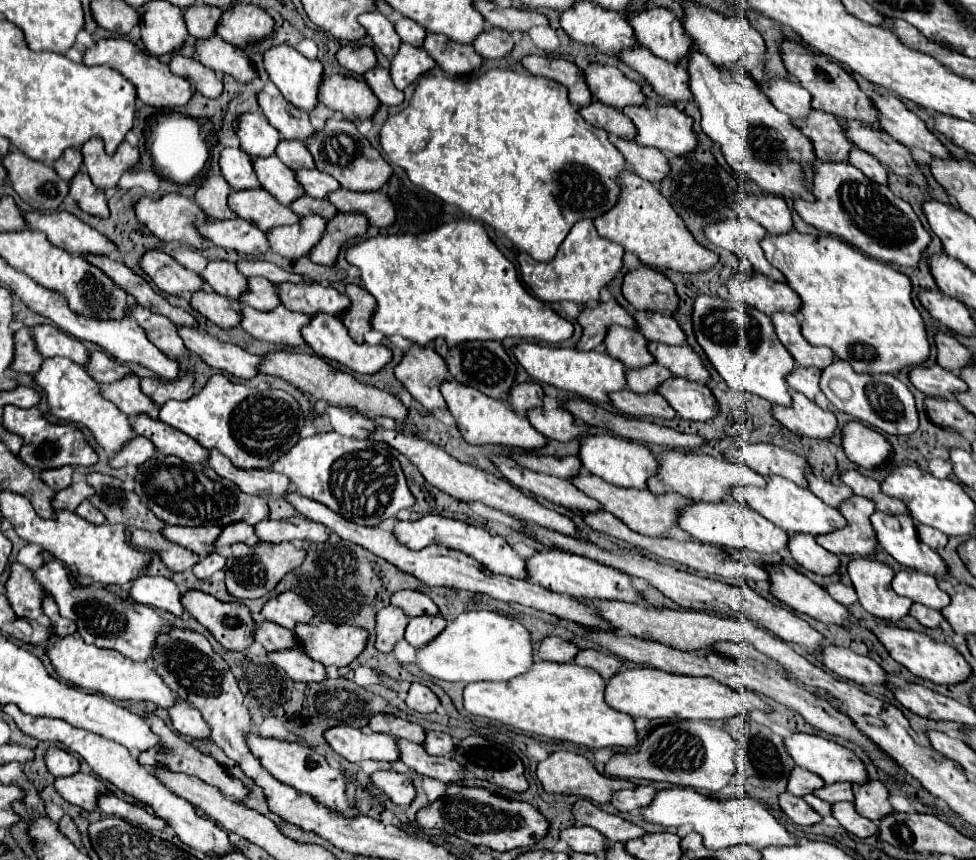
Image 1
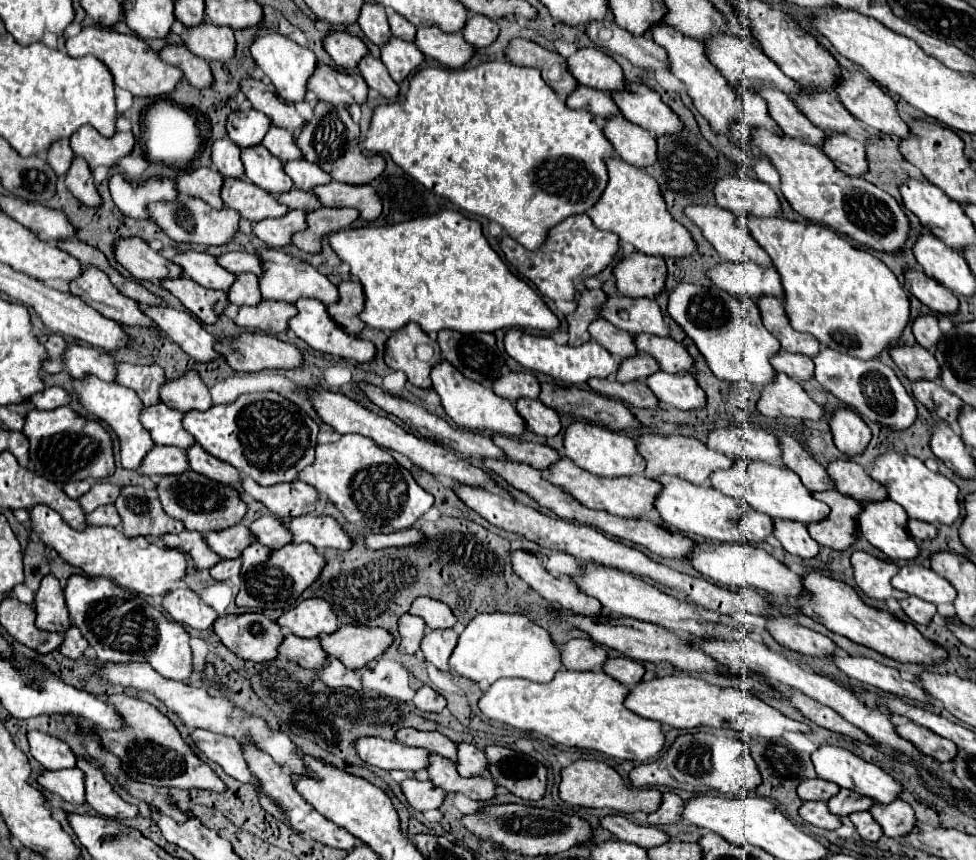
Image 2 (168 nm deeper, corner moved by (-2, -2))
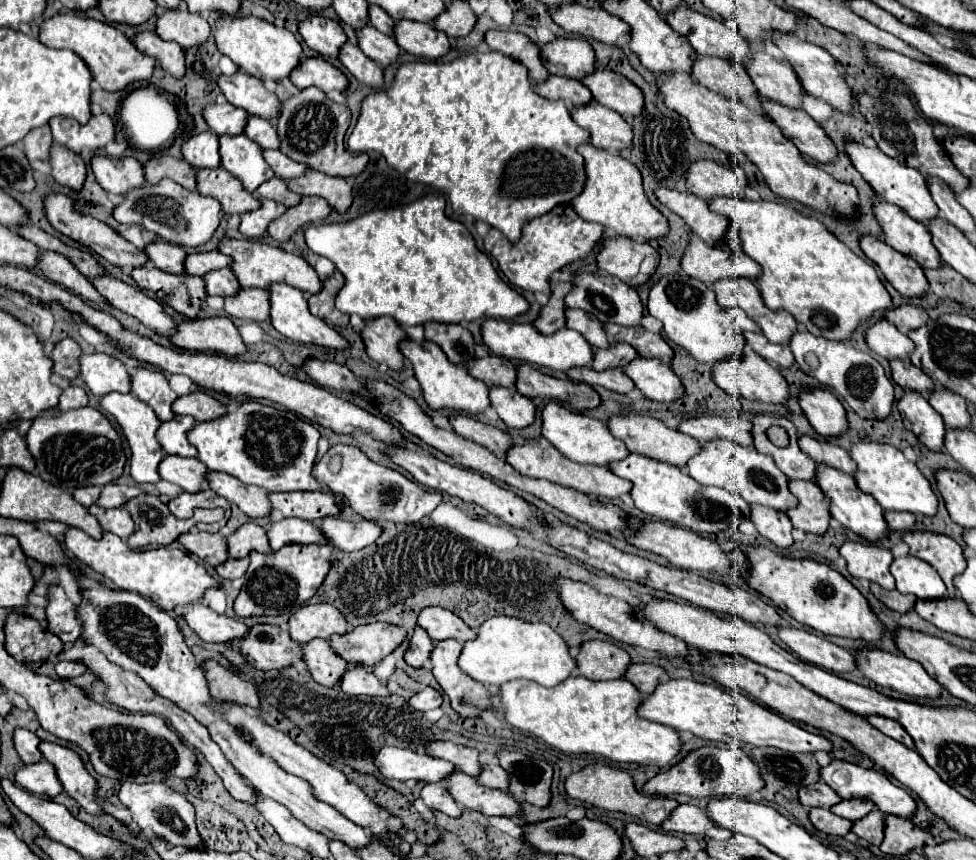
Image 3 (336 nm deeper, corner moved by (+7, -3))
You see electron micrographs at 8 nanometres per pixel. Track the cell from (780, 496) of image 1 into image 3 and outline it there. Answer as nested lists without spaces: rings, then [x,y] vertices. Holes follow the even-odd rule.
[[[710,440],[710,442],[702,444],[702,452],[688,460],[686,472],[698,484],[716,486],[716,488],[724,488],[724,490],[740,494],[748,504],[762,504],[762,506],[774,508],[776,512],[786,512],[788,508],[796,508],[796,498],[792,496],[792,492],[788,492],[788,478],[784,476],[784,472],[780,472],[780,468],[776,468],[774,460],[770,456],[764,456],[764,454],[756,452],[754,448],[744,448],[744,446],[740,446],[736,442],[730,442],[730,440]]]

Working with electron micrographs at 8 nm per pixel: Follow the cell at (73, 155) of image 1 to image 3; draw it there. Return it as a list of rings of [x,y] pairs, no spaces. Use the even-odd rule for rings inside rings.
[[[50,126],[34,128],[24,138],[24,152],[26,152],[28,160],[50,160],[50,148],[52,148]]]

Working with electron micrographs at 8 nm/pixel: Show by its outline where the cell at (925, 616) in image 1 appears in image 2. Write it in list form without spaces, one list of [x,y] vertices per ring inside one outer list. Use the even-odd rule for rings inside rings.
[[[919,597],[899,599],[899,605],[913,623],[921,623],[921,625],[927,625],[931,621],[931,617],[937,613],[937,607],[933,603],[927,603]]]

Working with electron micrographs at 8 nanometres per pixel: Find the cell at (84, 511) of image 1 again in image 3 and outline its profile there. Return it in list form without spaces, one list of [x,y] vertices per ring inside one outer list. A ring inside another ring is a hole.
[[[94,504],[92,508],[88,508],[88,512],[98,518],[102,530],[118,534],[122,540],[126,540],[134,532],[134,522],[130,514],[122,508],[102,508]]]

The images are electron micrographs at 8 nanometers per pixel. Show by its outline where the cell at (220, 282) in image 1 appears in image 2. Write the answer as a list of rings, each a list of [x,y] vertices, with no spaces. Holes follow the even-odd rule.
[[[183,251],[173,257],[173,263],[177,263],[185,277],[193,279],[195,283],[209,287],[209,289],[221,289],[229,291],[233,283],[233,273],[225,271],[223,267],[217,267],[217,259],[209,253],[201,251]]]

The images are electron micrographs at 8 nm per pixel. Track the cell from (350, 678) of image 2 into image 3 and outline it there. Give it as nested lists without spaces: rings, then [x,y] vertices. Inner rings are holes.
[[[352,664],[348,666],[348,672],[344,672],[336,688],[340,688],[344,694],[350,694],[350,696],[360,696],[360,694],[388,696],[390,694],[386,686],[372,672],[368,672],[364,666],[352,666]]]

